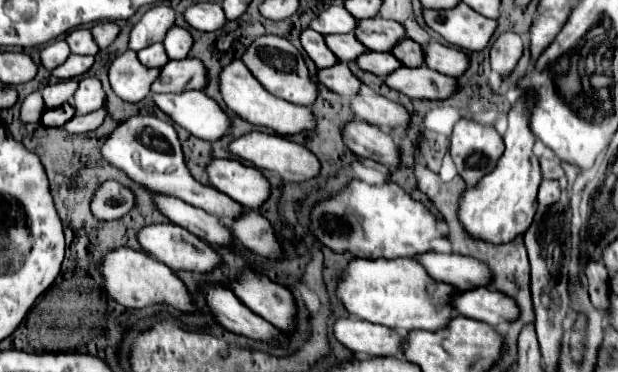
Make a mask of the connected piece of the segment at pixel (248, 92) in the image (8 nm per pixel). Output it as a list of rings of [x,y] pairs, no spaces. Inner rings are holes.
[[[232,59],[228,65],[222,67],[220,77],[218,77],[218,85],[220,85],[220,95],[226,103],[228,109],[232,109],[238,117],[246,119],[252,125],[264,125],[274,129],[280,135],[294,135],[300,133],[302,129],[312,129],[314,127],[314,117],[310,107],[302,107],[302,105],[292,105],[288,101],[276,99],[274,95],[270,95],[254,77],[252,73],[246,69],[246,65],[240,59]]]

